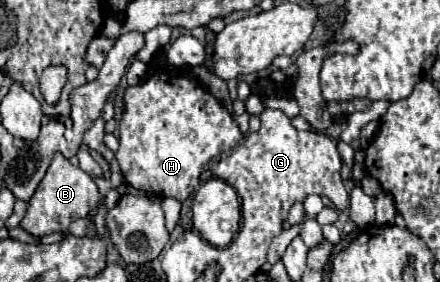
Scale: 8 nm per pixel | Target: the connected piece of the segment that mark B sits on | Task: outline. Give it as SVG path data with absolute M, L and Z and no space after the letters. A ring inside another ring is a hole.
M60 153L54 155L44 179L40 181L36 193L32 195L30 203L28 203L28 211L24 215L24 219L20 221L20 227L26 229L30 235L34 237L44 237L50 233L64 233L68 231L70 223L86 217L90 213L90 209L94 209L100 201L100 193L96 183L92 181L90 175L86 175L80 167L74 167L66 157L62 157Z

